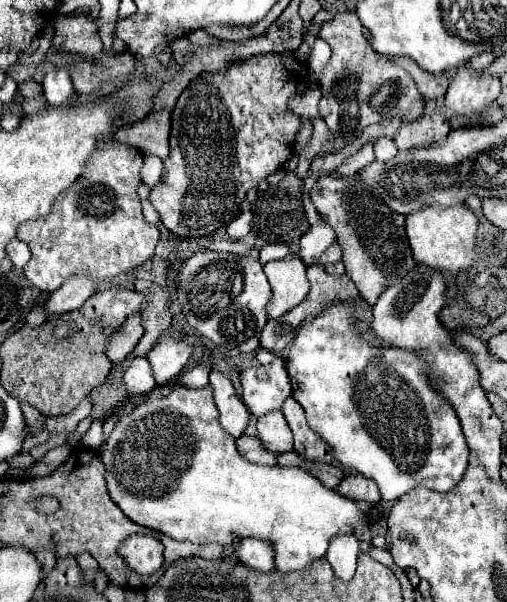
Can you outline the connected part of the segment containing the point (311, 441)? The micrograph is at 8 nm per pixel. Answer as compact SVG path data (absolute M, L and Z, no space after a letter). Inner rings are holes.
M294 397L286 399L286 403L282 405L282 413L294 433L294 451L300 457L308 461L320 461L320 463L336 463L332 455L332 447L310 429L304 417L304 409Z

